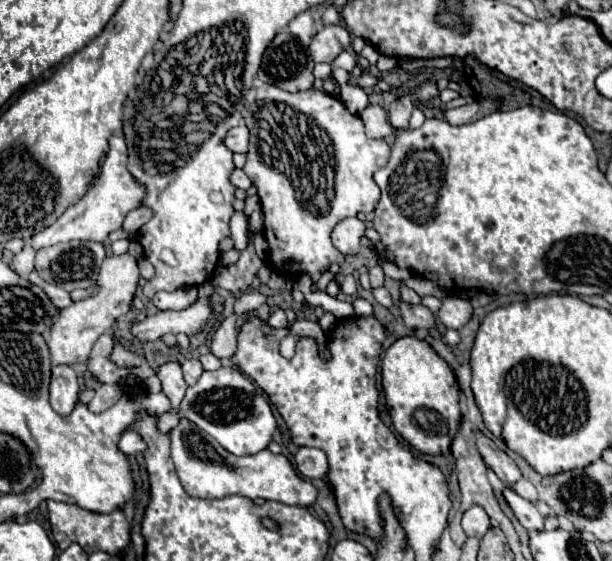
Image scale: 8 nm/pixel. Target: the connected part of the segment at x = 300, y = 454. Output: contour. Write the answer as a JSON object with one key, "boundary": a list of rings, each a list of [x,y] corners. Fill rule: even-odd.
{"boundary":[[[299,448],[295,454],[295,466],[309,480],[323,478],[327,474],[327,454],[319,448]]]}

